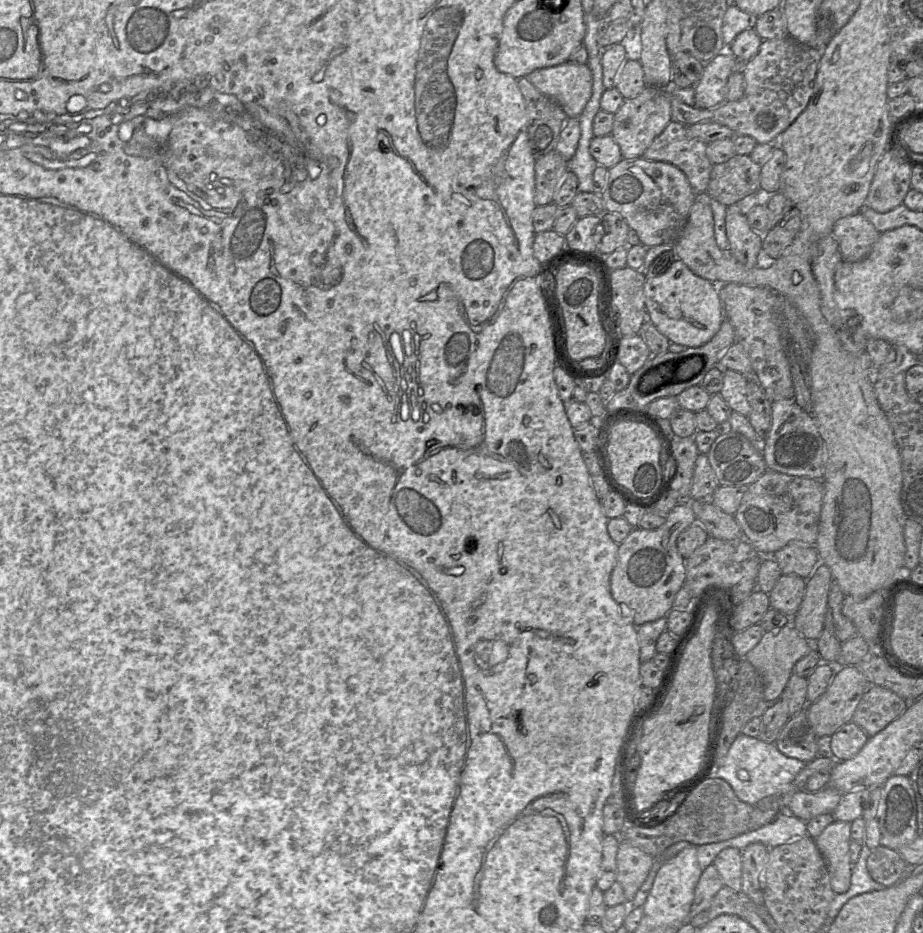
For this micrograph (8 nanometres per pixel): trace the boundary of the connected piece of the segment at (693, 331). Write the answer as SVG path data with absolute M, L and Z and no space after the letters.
M680 259L663 274L646 277L644 295L646 319L670 342L686 348L710 341L726 318L718 285L695 275Z

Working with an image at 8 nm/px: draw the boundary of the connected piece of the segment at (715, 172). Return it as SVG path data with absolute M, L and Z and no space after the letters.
M735 154L727 162L713 165L706 195L725 207L733 206L761 189L761 166L749 155Z

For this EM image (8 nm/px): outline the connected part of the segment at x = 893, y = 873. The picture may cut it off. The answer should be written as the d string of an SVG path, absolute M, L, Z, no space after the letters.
M879 845L867 859L867 869L874 881L886 888L894 886L906 867L906 861L897 850Z

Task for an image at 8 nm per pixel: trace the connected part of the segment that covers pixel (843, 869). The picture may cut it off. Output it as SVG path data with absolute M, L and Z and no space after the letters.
M835 820L814 839L826 862L831 888L835 894L845 893L850 887L850 829L851 823Z

